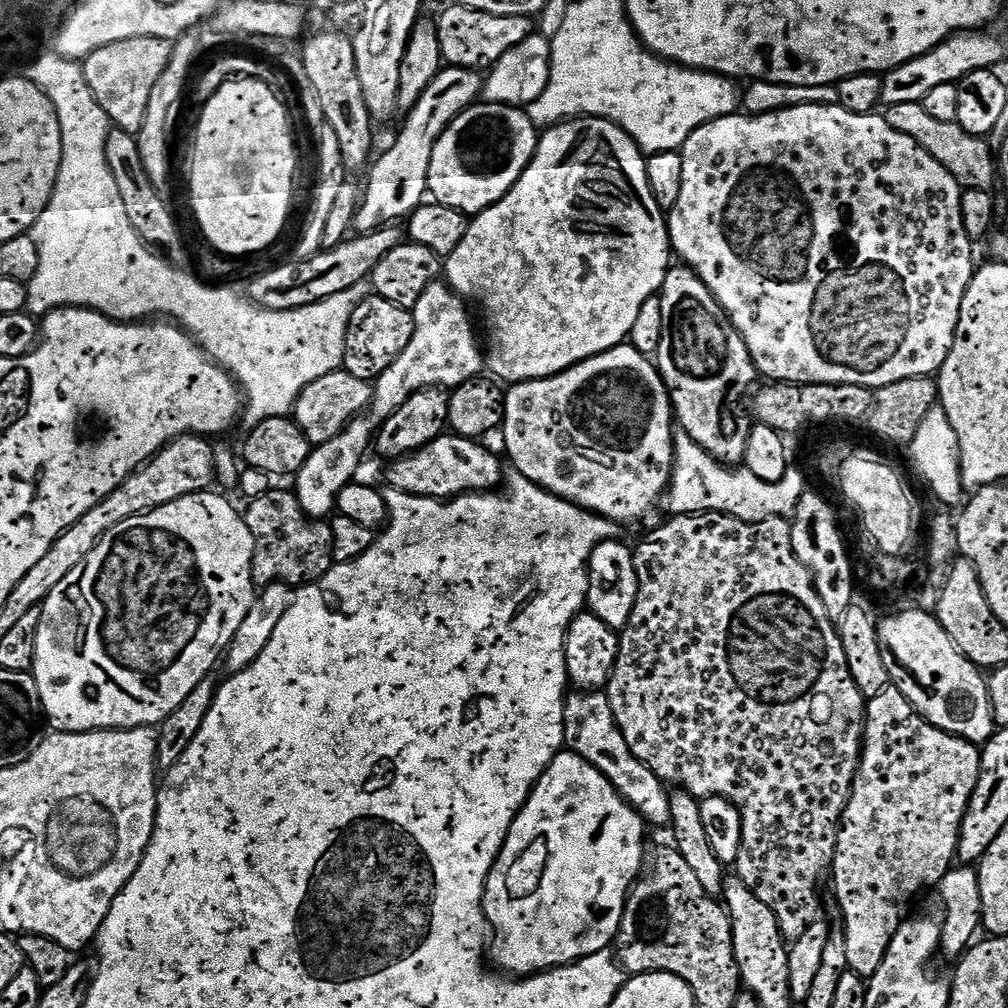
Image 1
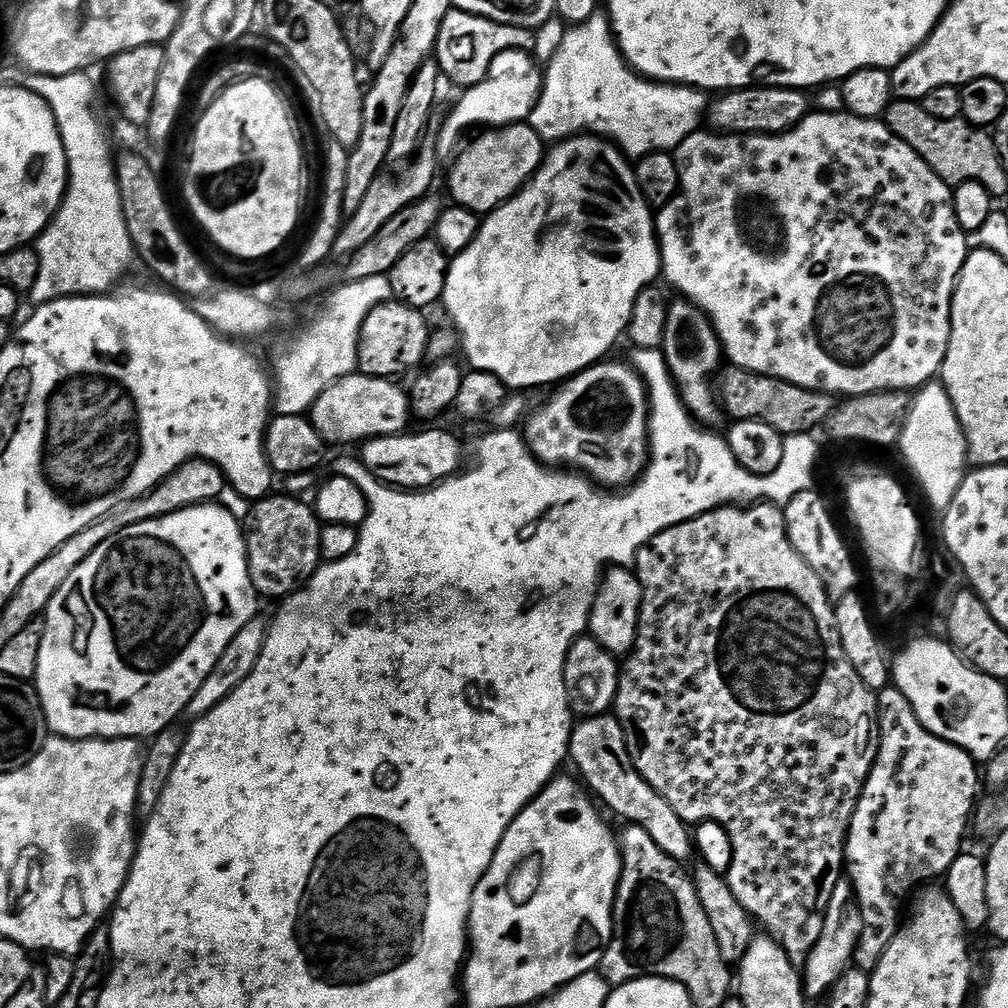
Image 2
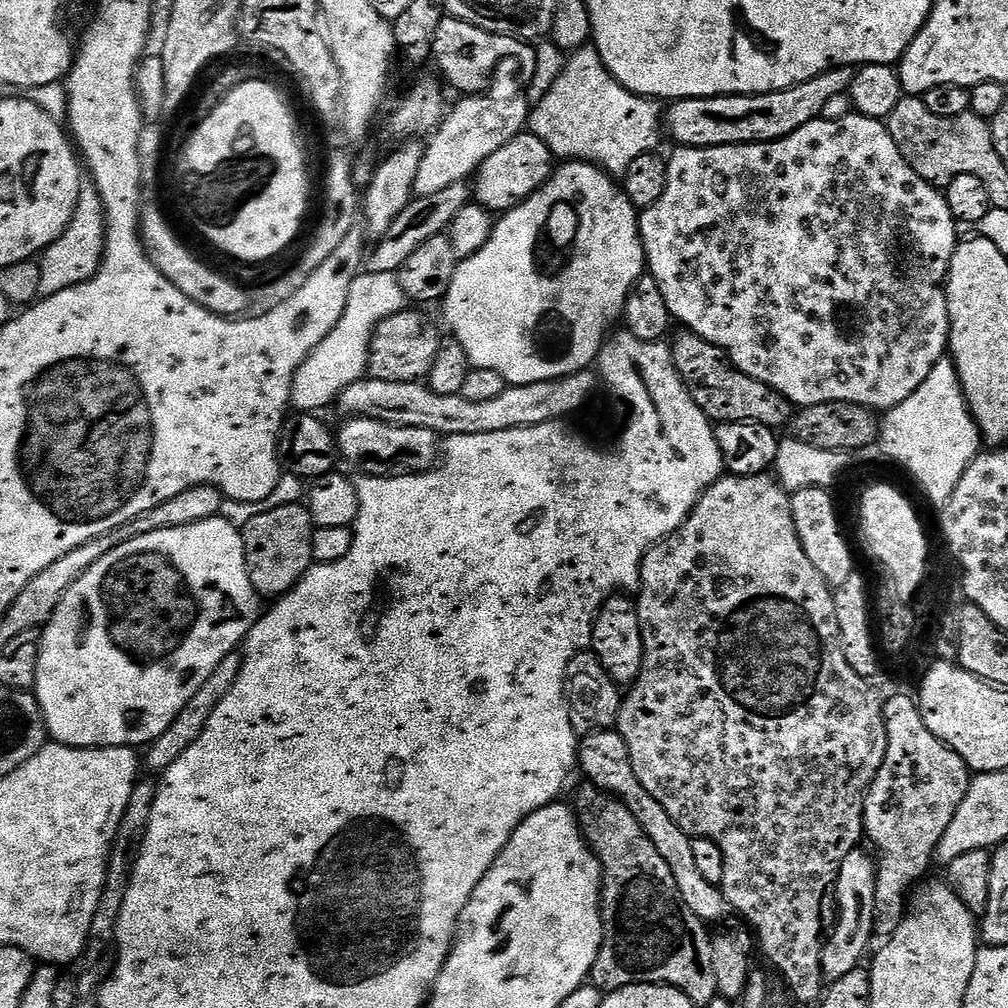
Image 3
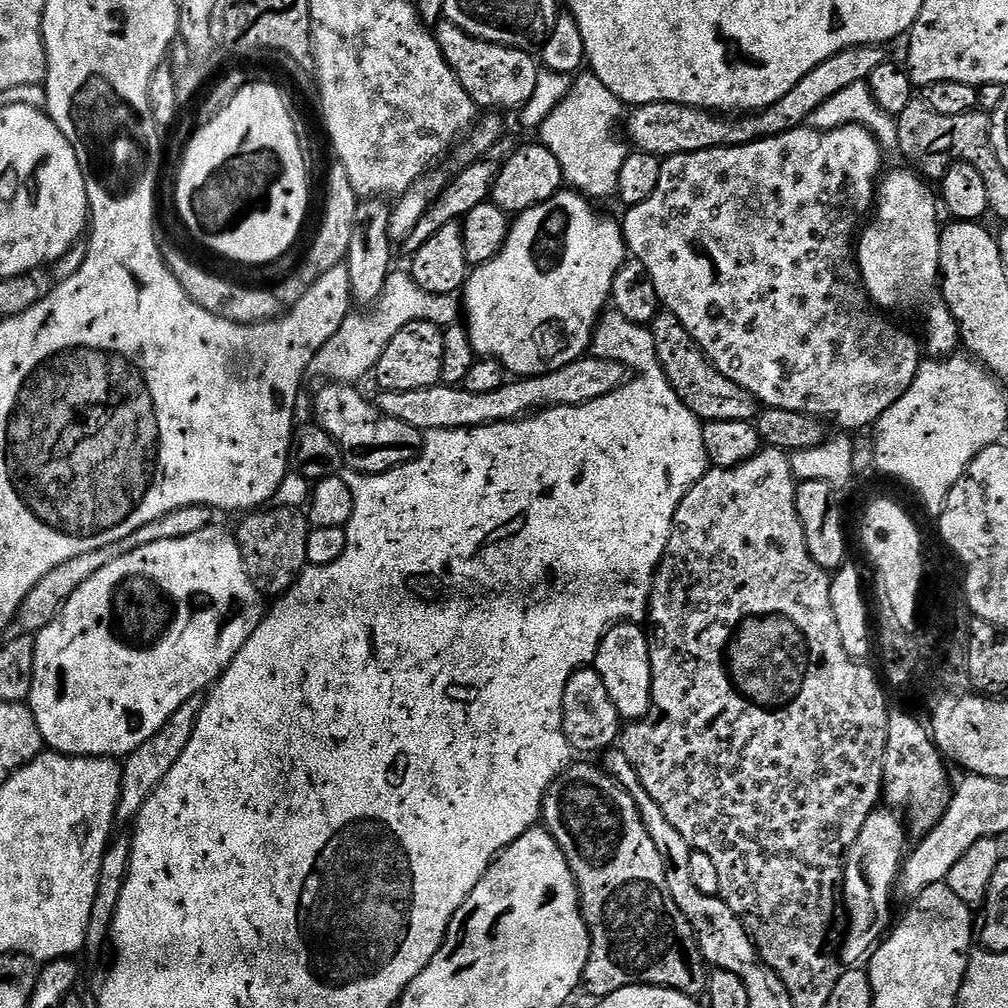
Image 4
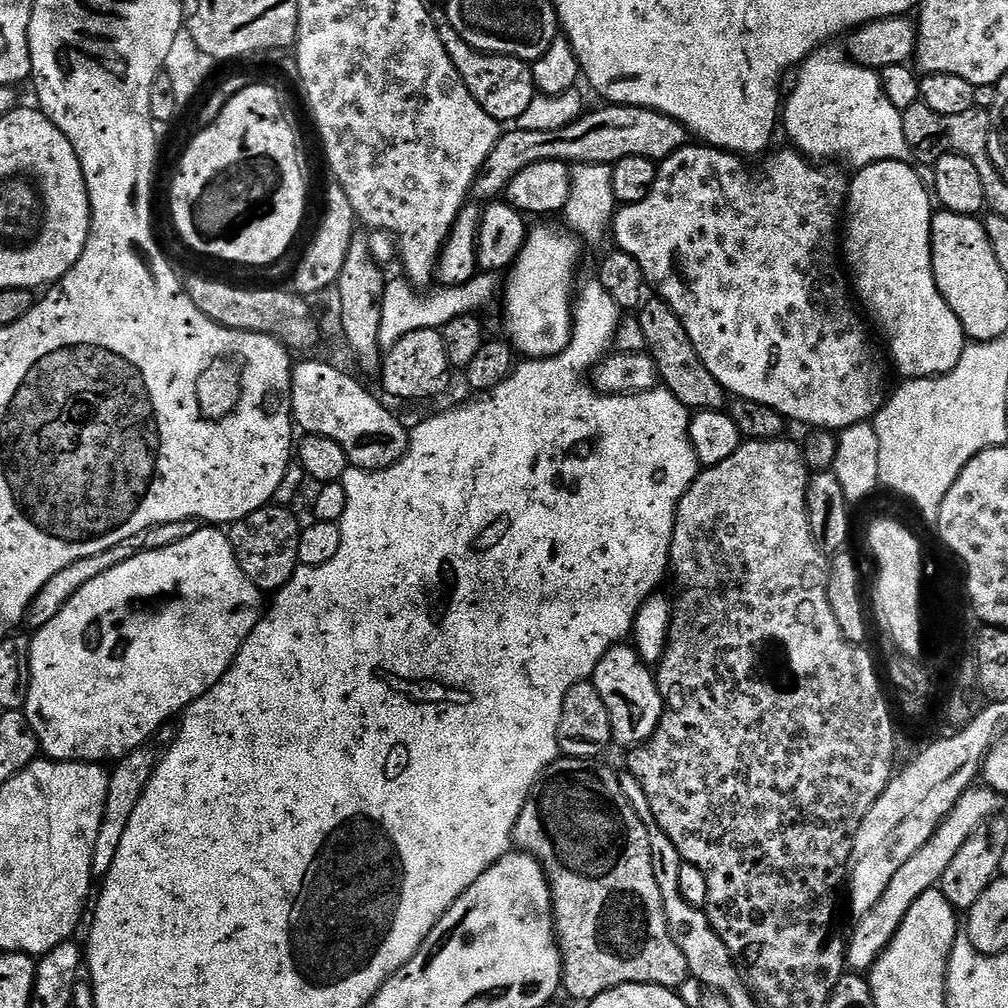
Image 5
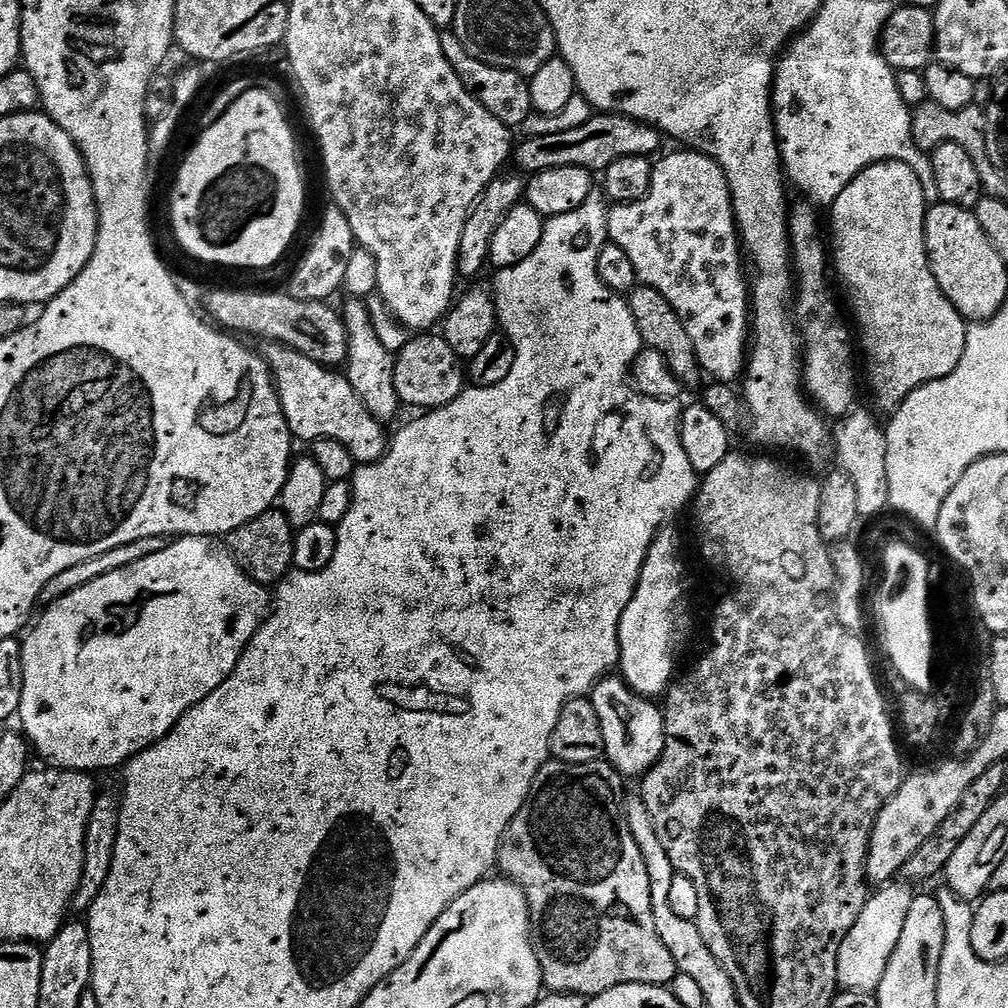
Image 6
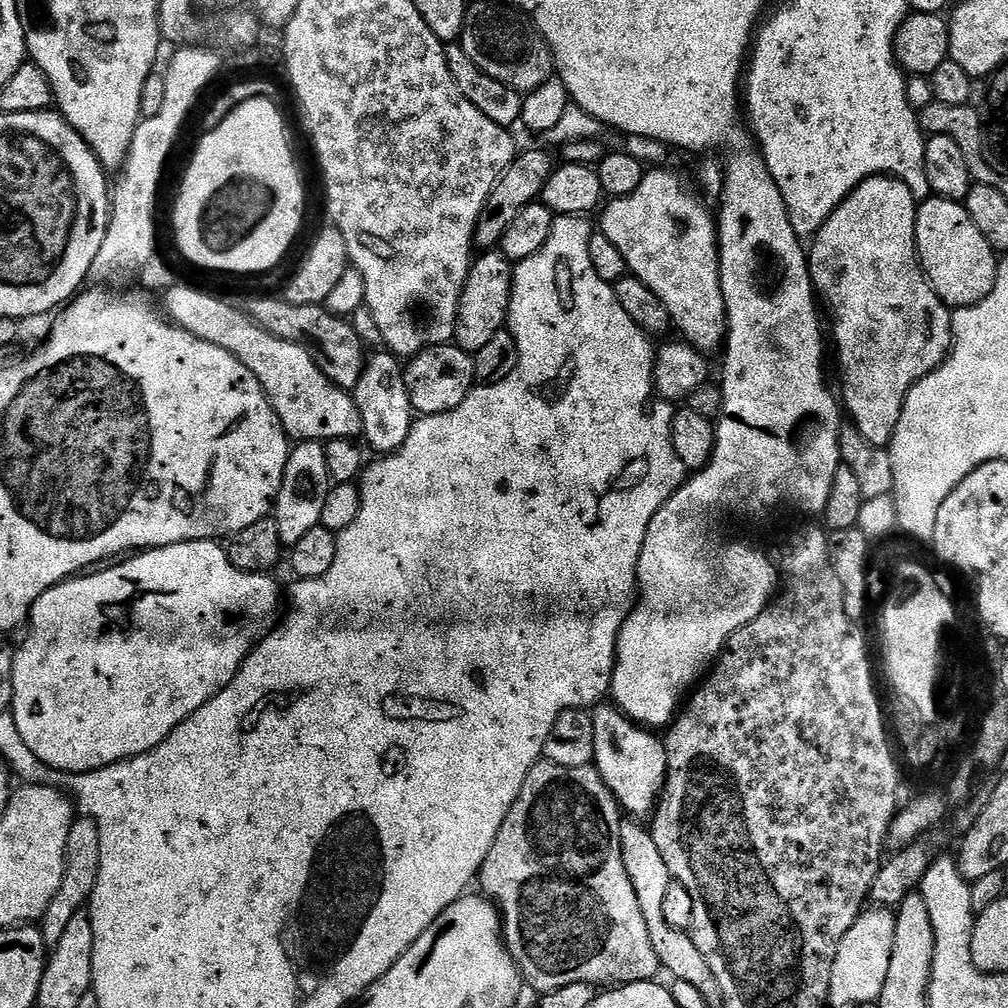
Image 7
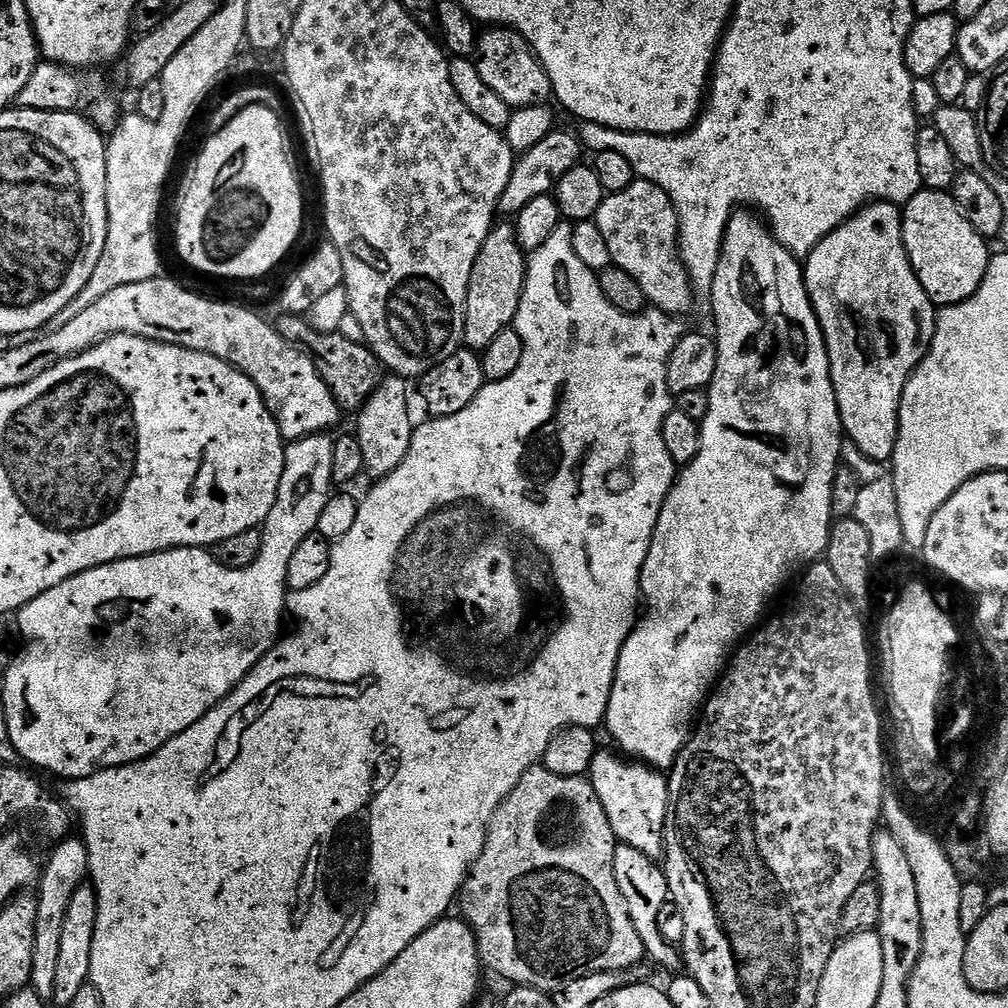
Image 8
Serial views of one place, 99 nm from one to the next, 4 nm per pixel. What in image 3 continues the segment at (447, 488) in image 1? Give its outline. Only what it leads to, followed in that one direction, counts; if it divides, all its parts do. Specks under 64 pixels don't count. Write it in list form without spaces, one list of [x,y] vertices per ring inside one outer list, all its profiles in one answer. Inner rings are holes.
[[[354,416],[345,419],[345,424],[338,428],[338,452],[348,464],[353,464],[357,473],[365,476],[399,476],[429,472],[438,463],[438,437],[434,430],[422,430],[414,426],[394,426],[386,422],[371,420],[365,416]]]

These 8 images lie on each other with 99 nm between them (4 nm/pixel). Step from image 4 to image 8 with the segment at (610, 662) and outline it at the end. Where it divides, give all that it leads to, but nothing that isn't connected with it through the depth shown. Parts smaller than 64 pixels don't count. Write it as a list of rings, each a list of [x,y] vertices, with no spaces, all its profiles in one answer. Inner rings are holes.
[[[600,750],[596,753],[590,773],[594,794],[598,794],[598,802],[602,802],[606,818],[610,818],[610,830],[614,830],[617,841],[634,846],[634,850],[640,850],[651,860],[659,861],[664,854],[668,781],[657,769],[631,762],[623,755],[612,752]]]

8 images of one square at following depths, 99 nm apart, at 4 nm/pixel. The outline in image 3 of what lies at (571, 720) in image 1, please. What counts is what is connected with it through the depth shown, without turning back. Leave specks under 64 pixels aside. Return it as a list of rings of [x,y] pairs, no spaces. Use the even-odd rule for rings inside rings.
[[[605,730],[587,733],[578,744],[578,768],[579,771],[584,771],[583,779],[587,783],[618,797],[628,807],[630,814],[638,818],[642,830],[648,835],[650,842],[654,842],[654,850],[658,850],[658,854],[666,858],[666,866],[670,866],[670,874],[674,874],[674,882],[678,882],[682,902],[686,902],[686,906],[694,910],[698,919],[713,922],[712,920],[724,920],[730,916],[728,899],[723,891],[717,885],[706,882],[706,878],[702,878],[702,873],[698,870],[693,837],[686,835],[682,826],[678,826],[678,822],[674,822],[674,818],[670,818],[670,814],[666,814],[666,810],[662,810],[662,806],[658,806],[658,802],[654,802],[654,798],[646,794],[646,786],[638,782],[634,766],[630,766],[630,750],[619,732]]]

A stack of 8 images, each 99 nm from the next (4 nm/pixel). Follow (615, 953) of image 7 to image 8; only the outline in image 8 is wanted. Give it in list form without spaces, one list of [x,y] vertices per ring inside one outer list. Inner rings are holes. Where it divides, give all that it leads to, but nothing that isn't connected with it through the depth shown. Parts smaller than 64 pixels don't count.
[[[543,766],[531,768],[526,774],[522,774],[522,782],[518,782],[518,786],[514,786],[514,790],[510,790],[510,794],[502,802],[502,806],[498,806],[498,810],[494,814],[494,818],[488,827],[488,837],[484,839],[484,849],[482,854],[473,864],[471,872],[468,873],[468,879],[464,882],[464,887],[458,897],[458,908],[462,913],[463,919],[472,928],[472,933],[476,936],[476,945],[478,946],[478,954],[480,955],[481,965],[485,969],[488,968],[496,976],[501,976],[504,980],[509,980],[509,985],[523,986],[526,988],[537,988],[546,993],[554,993],[562,990],[562,986],[566,986],[566,982],[574,982],[574,978],[586,978],[586,974],[598,974],[599,972],[628,972],[641,959],[645,959],[646,953],[642,946],[642,938],[638,938],[638,930],[634,930],[634,922],[630,922],[630,910],[626,906],[626,898],[622,898],[622,890],[618,890],[618,878],[614,878],[614,854],[616,853],[616,845],[618,841],[614,830],[610,830],[610,818],[606,818],[606,810],[602,810],[602,802],[598,802],[598,794],[594,794],[594,786],[591,779],[584,776],[563,776],[562,774],[554,774],[550,770],[546,770]]]

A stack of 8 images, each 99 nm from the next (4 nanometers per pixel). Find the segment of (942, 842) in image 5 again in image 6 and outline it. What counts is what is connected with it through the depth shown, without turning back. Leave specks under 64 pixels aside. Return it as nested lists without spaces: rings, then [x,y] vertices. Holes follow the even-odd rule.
[[[889,882],[869,895],[862,914],[858,914],[858,922],[854,922],[850,934],[846,934],[846,942],[842,942],[838,954],[836,983],[843,991],[875,993],[881,987],[890,954],[894,954],[898,938],[902,938],[902,925],[913,895],[913,889],[904,882]]]

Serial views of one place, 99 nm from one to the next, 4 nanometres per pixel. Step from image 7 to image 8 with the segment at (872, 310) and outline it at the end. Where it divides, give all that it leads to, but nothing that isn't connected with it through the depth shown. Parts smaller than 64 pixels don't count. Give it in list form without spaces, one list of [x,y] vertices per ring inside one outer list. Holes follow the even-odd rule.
[[[887,202],[864,205],[838,230],[826,234],[806,257],[804,281],[828,347],[830,378],[840,411],[844,435],[872,460],[891,461],[900,425],[900,403],[908,380],[932,346],[937,305],[922,290],[914,266],[906,254],[901,209]]]

